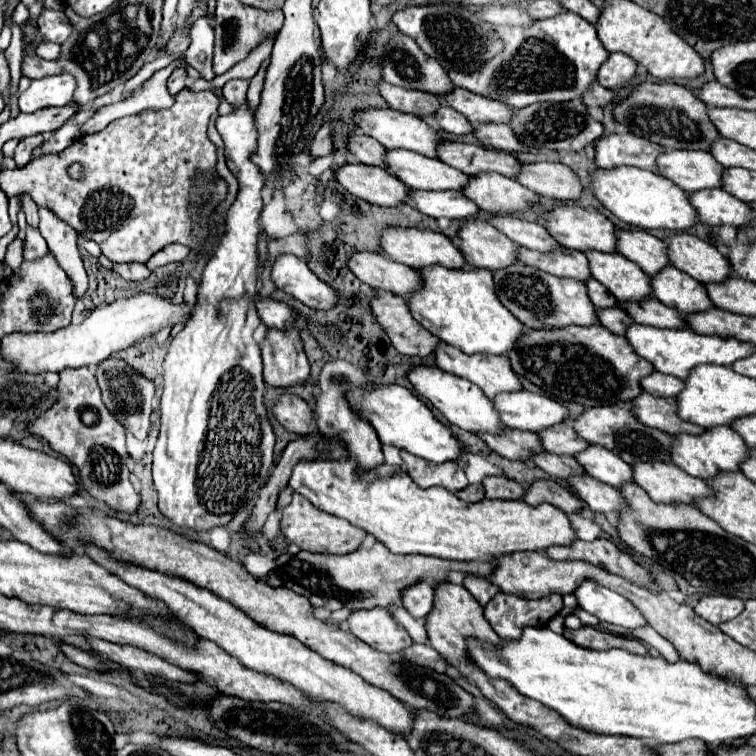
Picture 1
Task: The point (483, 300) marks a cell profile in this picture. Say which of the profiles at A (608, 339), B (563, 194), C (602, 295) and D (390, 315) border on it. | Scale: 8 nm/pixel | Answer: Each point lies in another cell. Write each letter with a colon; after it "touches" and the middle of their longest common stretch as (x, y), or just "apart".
A: touches (517, 342)
B: apart
C: apart
D: touches (421, 323)

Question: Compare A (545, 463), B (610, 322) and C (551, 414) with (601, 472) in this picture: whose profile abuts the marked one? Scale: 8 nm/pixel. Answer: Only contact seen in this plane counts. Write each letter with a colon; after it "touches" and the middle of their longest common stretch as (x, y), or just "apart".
A: touches (580, 465)
B: apart
C: apart

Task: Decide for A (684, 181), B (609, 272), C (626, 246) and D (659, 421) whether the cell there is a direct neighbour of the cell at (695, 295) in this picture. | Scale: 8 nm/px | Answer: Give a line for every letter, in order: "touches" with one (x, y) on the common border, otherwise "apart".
A: apart
B: touches (651, 285)
C: touches (661, 270)
D: apart

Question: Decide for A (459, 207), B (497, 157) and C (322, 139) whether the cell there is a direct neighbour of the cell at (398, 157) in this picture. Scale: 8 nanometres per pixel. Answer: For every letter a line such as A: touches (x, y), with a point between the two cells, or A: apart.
A: touches (436, 190)
B: touches (453, 166)
C: apart

